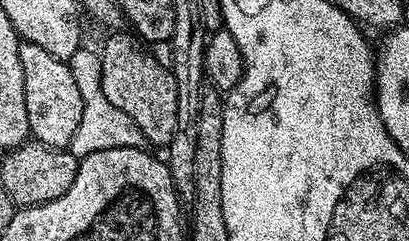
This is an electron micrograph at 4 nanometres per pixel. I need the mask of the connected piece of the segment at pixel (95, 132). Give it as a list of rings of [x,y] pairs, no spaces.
[[[81,49],[73,53],[69,60],[73,81],[77,81],[77,89],[81,92],[83,102],[83,113],[81,115],[81,125],[77,127],[77,133],[73,135],[70,145],[70,152],[76,157],[82,157],[89,153],[97,153],[106,147],[143,147],[145,140],[141,129],[117,105],[105,97],[105,89],[101,81],[101,55],[98,50],[87,51]]]

